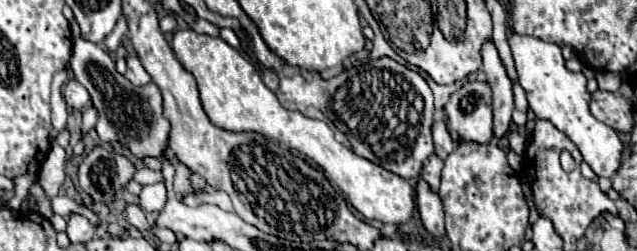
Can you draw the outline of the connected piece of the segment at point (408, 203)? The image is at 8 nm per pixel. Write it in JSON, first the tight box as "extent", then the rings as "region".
{"extent":[172,28,416,226],"region":[[[190,28],[176,30],[172,40],[172,50],[176,58],[182,62],[182,66],[194,74],[198,82],[202,106],[208,118],[216,126],[232,132],[242,132],[242,130],[258,132],[266,138],[286,144],[292,150],[302,152],[306,158],[314,160],[330,176],[330,180],[348,196],[350,204],[368,220],[400,226],[414,216],[416,190],[414,186],[408,184],[408,180],[344,148],[334,138],[334,132],[328,128],[326,122],[282,108],[276,94],[264,86],[256,66],[244,60],[240,52],[234,50],[230,44],[226,44],[222,38],[198,34]]]}

